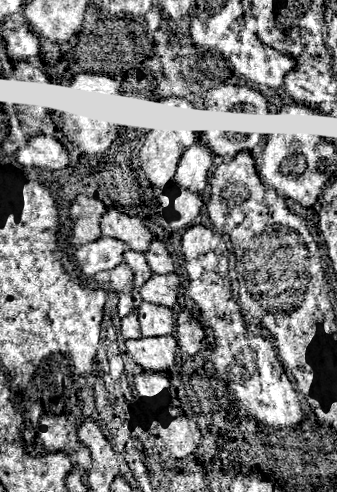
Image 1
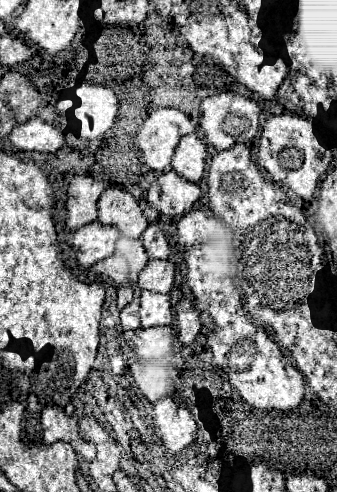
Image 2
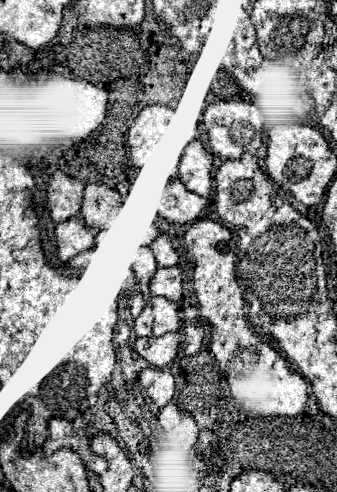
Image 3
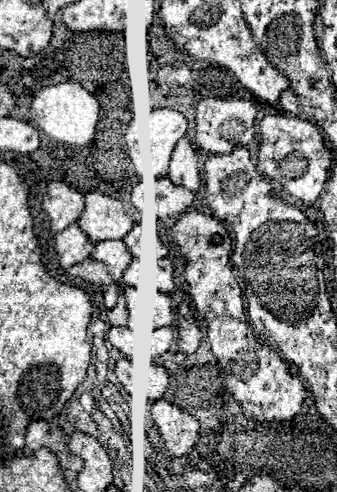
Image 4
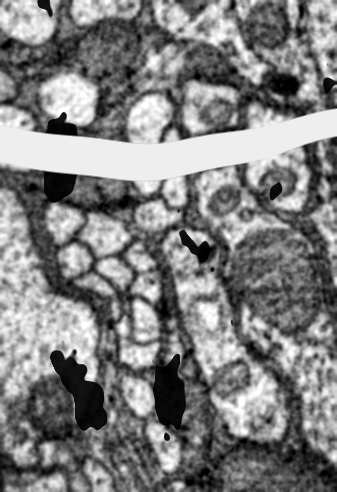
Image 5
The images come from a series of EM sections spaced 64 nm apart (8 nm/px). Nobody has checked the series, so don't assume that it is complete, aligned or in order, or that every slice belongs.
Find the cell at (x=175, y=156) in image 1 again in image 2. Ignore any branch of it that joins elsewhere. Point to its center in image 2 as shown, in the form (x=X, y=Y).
(x=158, y=139)

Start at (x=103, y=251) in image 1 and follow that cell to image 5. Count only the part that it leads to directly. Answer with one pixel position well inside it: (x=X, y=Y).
(x=75, y=259)

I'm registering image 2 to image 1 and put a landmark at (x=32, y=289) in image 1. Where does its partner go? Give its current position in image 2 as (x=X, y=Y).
(x=34, y=278)

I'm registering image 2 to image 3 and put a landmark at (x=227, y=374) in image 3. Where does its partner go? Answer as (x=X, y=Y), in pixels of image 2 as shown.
(x=222, y=371)

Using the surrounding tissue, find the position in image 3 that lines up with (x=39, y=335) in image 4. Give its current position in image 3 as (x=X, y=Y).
(x=36, y=327)

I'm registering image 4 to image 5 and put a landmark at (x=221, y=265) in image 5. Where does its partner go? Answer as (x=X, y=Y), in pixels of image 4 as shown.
(x=228, y=255)

